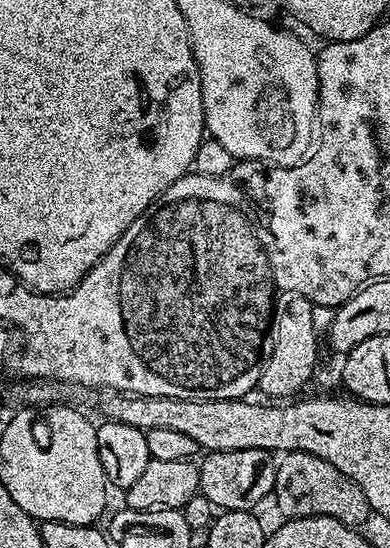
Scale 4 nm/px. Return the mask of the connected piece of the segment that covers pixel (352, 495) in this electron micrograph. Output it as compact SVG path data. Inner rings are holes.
M287 452L277 461L278 473L274 479L273 494L287 518L300 516L335 516L340 522L362 526L371 515L370 504L350 477L340 474L336 466L307 452Z

